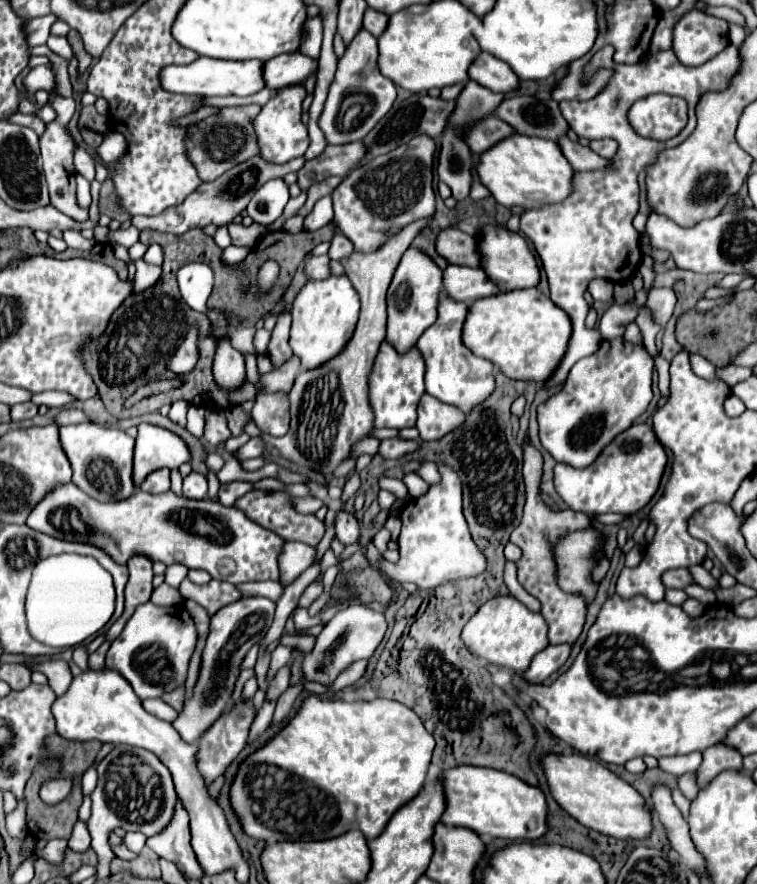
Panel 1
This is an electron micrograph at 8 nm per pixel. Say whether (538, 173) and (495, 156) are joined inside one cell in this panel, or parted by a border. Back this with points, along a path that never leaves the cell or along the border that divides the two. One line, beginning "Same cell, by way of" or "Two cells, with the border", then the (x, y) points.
Same cell, by way of (538, 171), (520, 167)

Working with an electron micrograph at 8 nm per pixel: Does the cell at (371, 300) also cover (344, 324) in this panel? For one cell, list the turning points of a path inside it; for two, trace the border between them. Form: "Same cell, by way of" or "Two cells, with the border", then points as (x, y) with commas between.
Two cells, with the border (313, 369), (337, 357), (344, 350), (344, 347), (346, 347), (355, 331), (361, 303), (354, 286), (350, 283), (348, 276), (345, 276)

